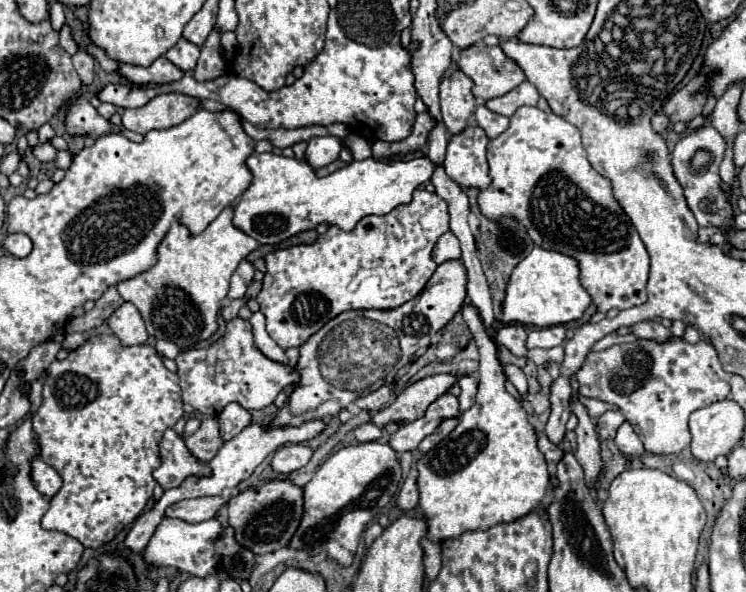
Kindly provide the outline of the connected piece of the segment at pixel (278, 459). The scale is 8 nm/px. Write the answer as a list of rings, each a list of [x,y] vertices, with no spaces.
[[[284,445],[272,457],[272,469],[280,475],[290,475],[302,469],[312,457],[312,449],[306,445]]]

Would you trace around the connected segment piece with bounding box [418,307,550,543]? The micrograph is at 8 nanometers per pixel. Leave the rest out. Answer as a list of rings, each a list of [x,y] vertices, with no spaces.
[[[462,307],[464,321],[472,331],[474,341],[480,349],[480,369],[478,369],[478,395],[476,403],[460,415],[460,423],[456,429],[442,439],[428,455],[422,455],[418,461],[418,491],[420,491],[420,507],[424,517],[428,517],[428,539],[432,543],[440,543],[444,539],[462,535],[474,529],[490,529],[498,523],[512,523],[520,517],[526,517],[534,511],[546,491],[550,489],[550,473],[542,451],[538,449],[538,437],[534,427],[530,425],[530,417],[522,407],[522,401],[514,399],[504,389],[504,367],[496,355],[496,343],[484,331],[480,317],[474,309]]]

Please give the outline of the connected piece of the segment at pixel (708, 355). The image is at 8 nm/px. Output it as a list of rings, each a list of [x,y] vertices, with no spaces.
[[[678,337],[664,343],[636,339],[598,353],[588,353],[576,373],[576,381],[580,395],[616,405],[644,443],[644,449],[656,455],[678,453],[688,447],[690,413],[730,395],[728,373],[722,369],[714,345],[708,341],[692,345]]]

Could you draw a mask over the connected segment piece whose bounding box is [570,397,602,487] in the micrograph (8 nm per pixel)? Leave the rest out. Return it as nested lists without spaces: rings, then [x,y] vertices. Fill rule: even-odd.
[[[572,397],[570,401],[572,405],[572,413],[578,417],[578,427],[576,427],[576,435],[578,435],[578,447],[576,447],[576,459],[582,465],[584,473],[586,473],[586,485],[592,487],[600,467],[602,467],[602,459],[600,459],[600,443],[598,443],[598,435],[596,435],[596,425],[590,419],[586,407],[578,401],[578,397]]]

